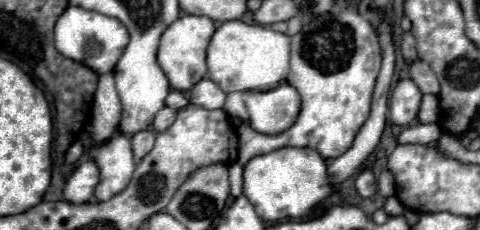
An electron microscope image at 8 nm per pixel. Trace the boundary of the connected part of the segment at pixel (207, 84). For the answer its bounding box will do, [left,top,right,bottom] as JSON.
[190,78,226,110]

